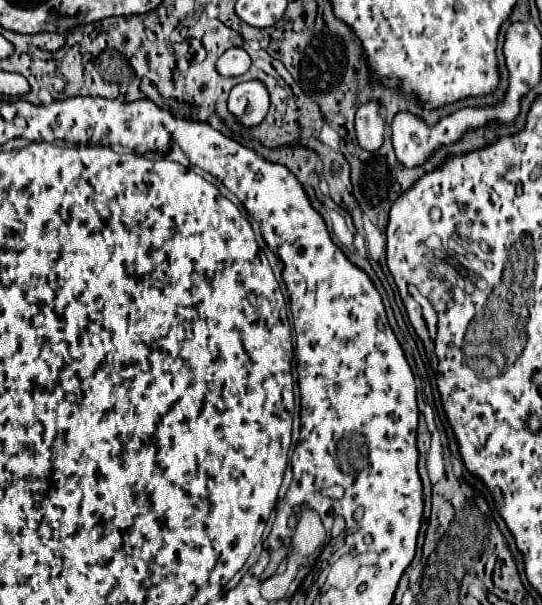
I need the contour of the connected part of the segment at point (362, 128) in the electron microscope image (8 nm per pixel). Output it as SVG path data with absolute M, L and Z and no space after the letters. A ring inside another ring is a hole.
M367 101L363 107L357 109L355 115L357 141L367 151L377 151L383 143L385 119L379 115L379 109L381 109L379 101Z

